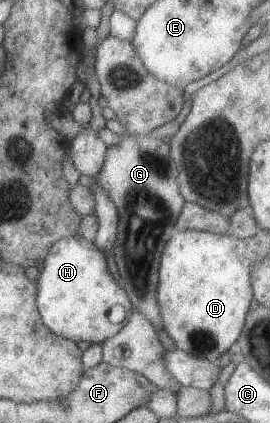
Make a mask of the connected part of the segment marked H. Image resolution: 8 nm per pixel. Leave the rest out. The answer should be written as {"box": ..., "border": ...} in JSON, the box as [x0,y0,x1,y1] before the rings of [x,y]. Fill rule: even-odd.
{"box":[36,235,131,344],"border":[[[78,235],[59,239],[50,246],[39,272],[36,309],[42,325],[54,335],[74,342],[101,344],[128,323],[131,301],[112,278],[102,251],[93,242]]]}

